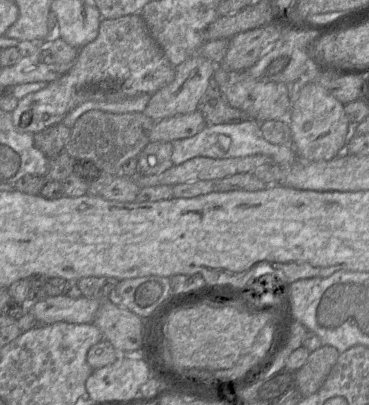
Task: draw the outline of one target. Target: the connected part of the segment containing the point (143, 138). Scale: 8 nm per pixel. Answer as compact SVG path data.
M90 110L81 115L71 129L64 152L74 160L88 160L99 167L104 175L121 175L122 165L138 157L150 142L149 134L155 121L141 113L112 114Z

